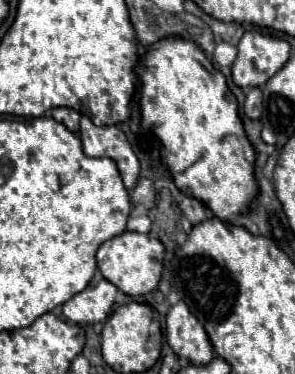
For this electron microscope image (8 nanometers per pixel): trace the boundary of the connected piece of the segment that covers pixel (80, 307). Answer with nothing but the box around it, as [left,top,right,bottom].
[64,275,118,325]

